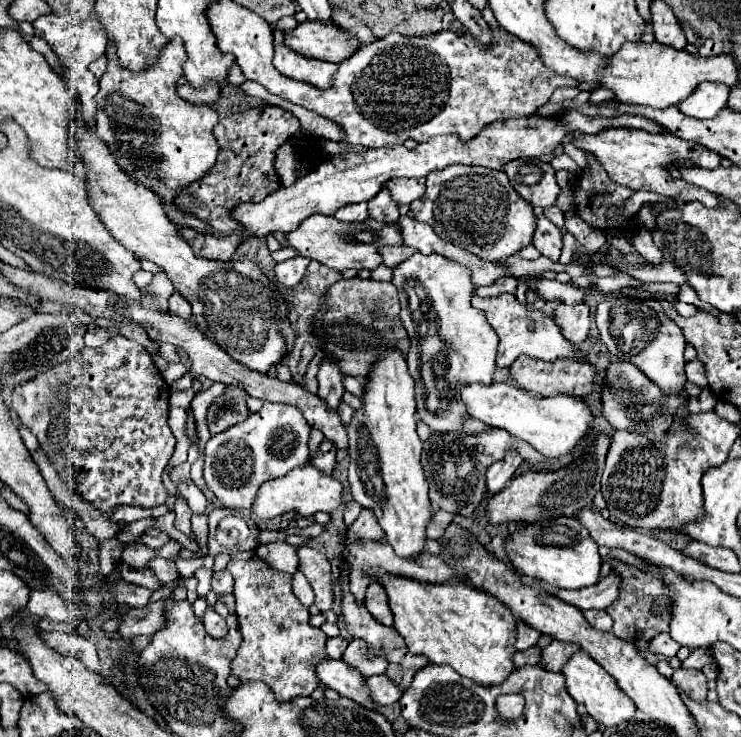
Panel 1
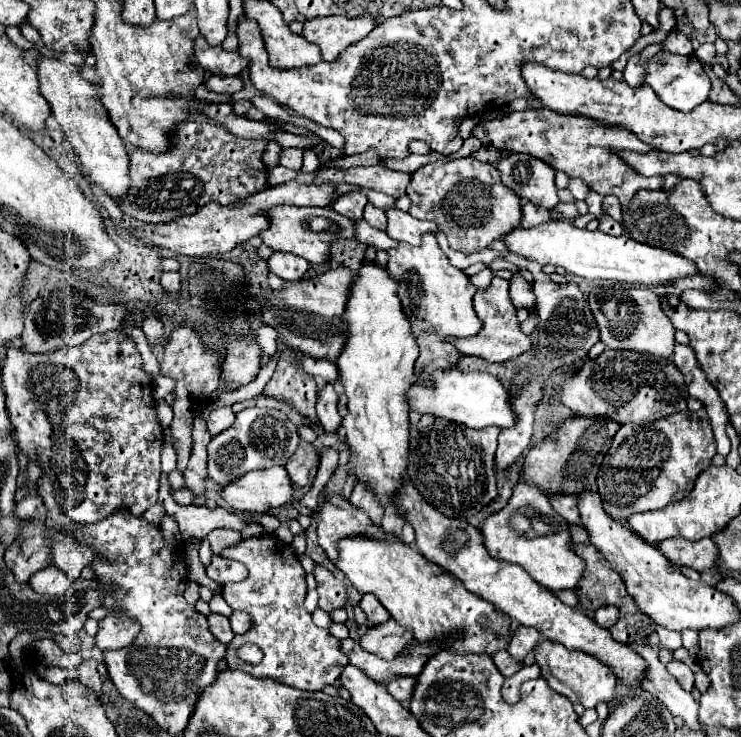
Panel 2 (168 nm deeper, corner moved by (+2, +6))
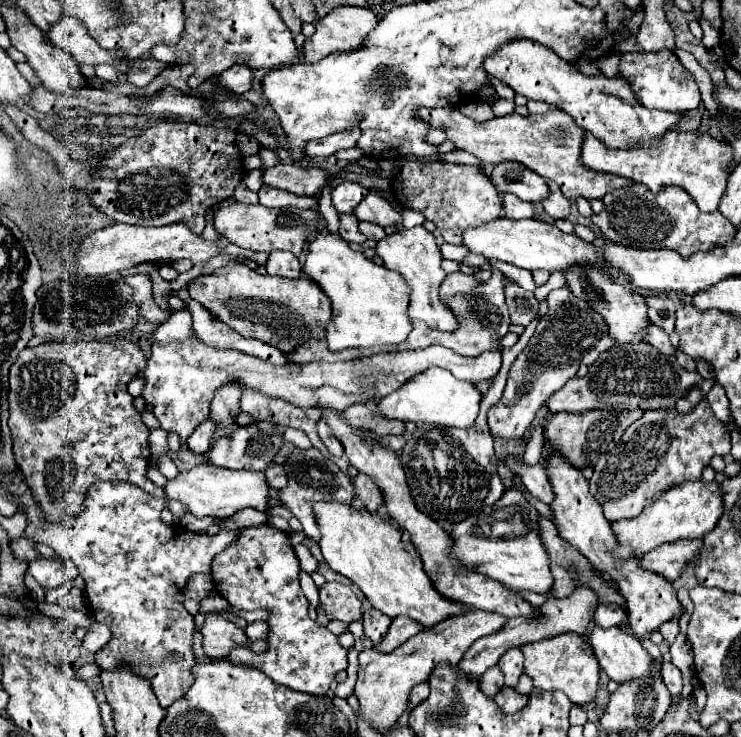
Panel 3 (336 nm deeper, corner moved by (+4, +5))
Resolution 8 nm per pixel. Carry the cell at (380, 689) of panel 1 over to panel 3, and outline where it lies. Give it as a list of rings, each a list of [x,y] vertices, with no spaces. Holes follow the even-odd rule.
[[[424,682],[424,684],[418,684],[414,690],[412,690],[412,694],[410,694],[410,704],[412,706],[418,706],[420,702],[424,702],[428,698],[428,684]]]

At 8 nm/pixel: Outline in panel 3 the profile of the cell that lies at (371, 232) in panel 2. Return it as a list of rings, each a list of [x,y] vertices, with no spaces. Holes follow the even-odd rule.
[[[338,214],[340,216],[340,236],[348,242],[366,242],[364,234],[358,230],[358,220],[352,216],[352,214]]]

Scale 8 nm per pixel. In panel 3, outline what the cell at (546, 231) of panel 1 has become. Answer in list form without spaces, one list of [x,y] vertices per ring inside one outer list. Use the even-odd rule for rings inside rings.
[[[500,194],[500,196],[502,196],[502,210],[504,210],[506,218],[520,220],[520,218],[532,218],[534,216],[532,204],[516,198],[514,194]]]

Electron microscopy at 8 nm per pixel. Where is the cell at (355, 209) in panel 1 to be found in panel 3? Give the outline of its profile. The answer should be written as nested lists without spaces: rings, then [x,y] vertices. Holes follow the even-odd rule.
[[[342,182],[332,190],[332,202],[338,212],[352,214],[352,210],[366,198],[368,190],[358,182]]]

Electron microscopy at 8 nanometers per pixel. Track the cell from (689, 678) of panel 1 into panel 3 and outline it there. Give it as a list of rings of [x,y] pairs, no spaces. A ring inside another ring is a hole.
[[[662,662],[662,678],[672,696],[682,692],[682,676],[680,676],[680,670],[672,662]]]

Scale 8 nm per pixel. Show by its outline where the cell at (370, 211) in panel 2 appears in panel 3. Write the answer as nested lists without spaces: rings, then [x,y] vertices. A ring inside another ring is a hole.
[[[360,222],[360,232],[364,232],[364,236],[366,238],[370,238],[370,240],[382,240],[384,236],[386,236],[386,232],[384,232],[384,228],[382,226],[378,226],[378,224],[372,224],[372,222]]]

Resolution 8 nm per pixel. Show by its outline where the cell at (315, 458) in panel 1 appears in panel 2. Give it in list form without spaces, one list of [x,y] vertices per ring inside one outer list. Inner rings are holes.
[[[302,441],[298,445],[294,457],[288,461],[286,471],[288,471],[288,475],[290,475],[294,485],[298,485],[298,487],[312,487],[312,483],[316,479],[318,463],[320,463],[320,453],[314,449],[312,443]]]

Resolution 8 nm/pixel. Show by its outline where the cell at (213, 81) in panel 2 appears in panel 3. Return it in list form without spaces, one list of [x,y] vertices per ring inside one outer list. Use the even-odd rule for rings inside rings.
[[[232,66],[228,70],[224,70],[218,78],[228,90],[232,90],[234,94],[244,94],[252,88],[252,68],[250,66]]]

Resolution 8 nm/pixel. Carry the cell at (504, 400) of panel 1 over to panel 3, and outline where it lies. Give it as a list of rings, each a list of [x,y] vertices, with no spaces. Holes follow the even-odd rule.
[[[428,368],[416,378],[410,378],[404,386],[400,386],[396,392],[384,396],[380,402],[376,402],[376,410],[380,416],[388,420],[400,420],[400,422],[430,422],[438,426],[456,426],[456,428],[468,428],[474,424],[480,408],[482,394],[478,388],[470,382],[456,380],[448,370],[444,368]]]

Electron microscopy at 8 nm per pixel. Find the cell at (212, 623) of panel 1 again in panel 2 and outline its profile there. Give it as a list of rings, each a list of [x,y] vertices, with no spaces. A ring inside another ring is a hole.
[[[210,613],[206,619],[208,619],[208,625],[210,625],[212,635],[214,635],[218,641],[222,641],[222,643],[230,643],[230,641],[232,641],[234,633],[232,633],[232,629],[230,629],[230,621],[228,621],[228,617]]]

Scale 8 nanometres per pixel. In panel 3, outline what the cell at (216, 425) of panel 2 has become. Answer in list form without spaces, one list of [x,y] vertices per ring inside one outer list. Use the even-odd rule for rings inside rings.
[[[208,418],[208,420],[202,422],[202,424],[192,432],[192,436],[188,438],[188,444],[186,444],[188,450],[194,452],[194,454],[204,454],[204,452],[208,452],[210,440],[212,440],[214,432],[216,432],[216,426],[214,426],[212,420]]]

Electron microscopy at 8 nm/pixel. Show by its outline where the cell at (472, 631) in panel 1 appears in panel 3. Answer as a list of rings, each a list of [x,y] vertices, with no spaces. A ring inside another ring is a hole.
[[[316,502],[314,514],[320,528],[318,546],[326,564],[334,572],[350,578],[376,610],[390,618],[406,614],[424,628],[446,620],[446,616],[468,610],[466,606],[450,602],[436,592],[422,568],[416,548],[400,540],[402,530],[390,518],[382,518],[378,512],[354,508],[352,504],[342,502]]]

